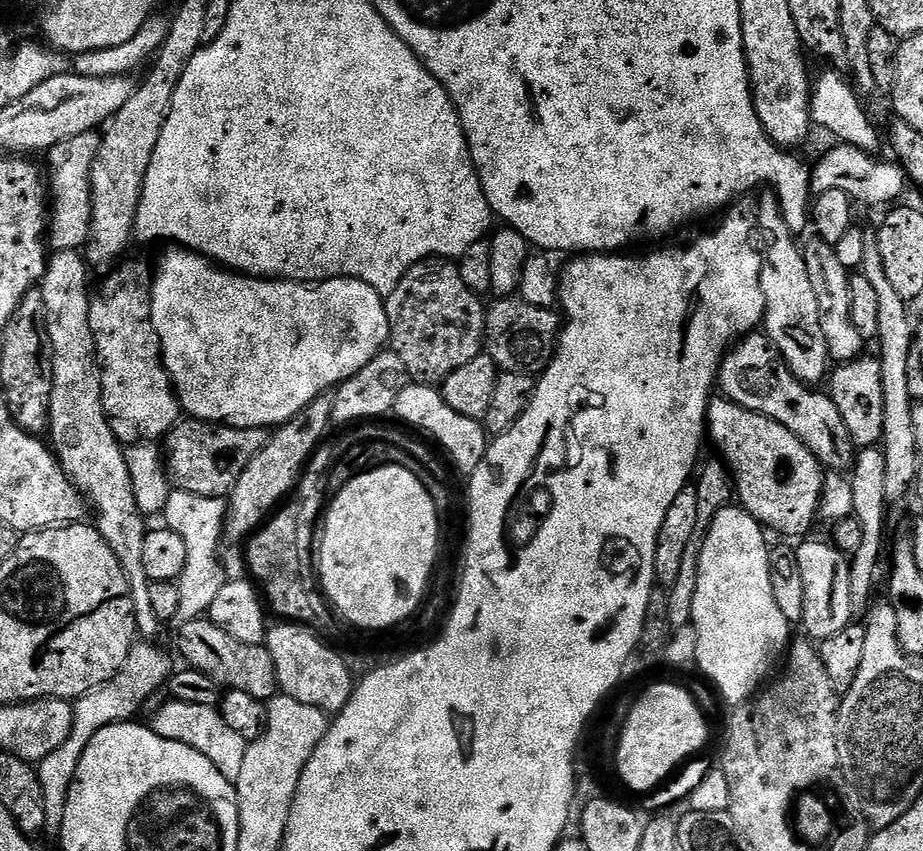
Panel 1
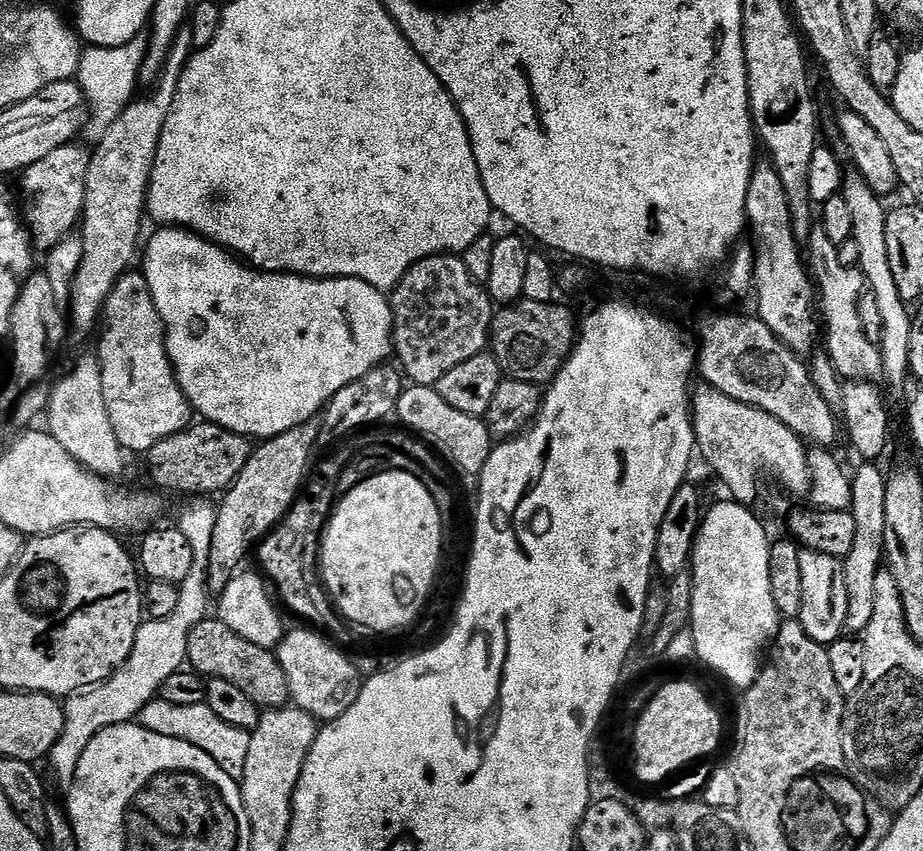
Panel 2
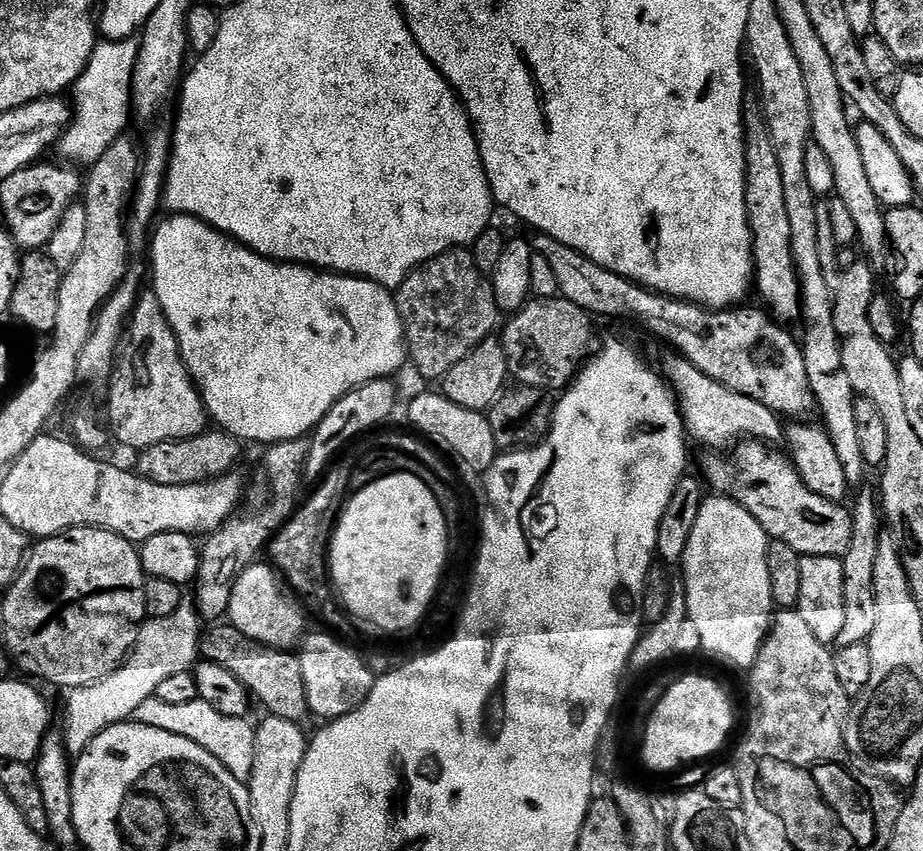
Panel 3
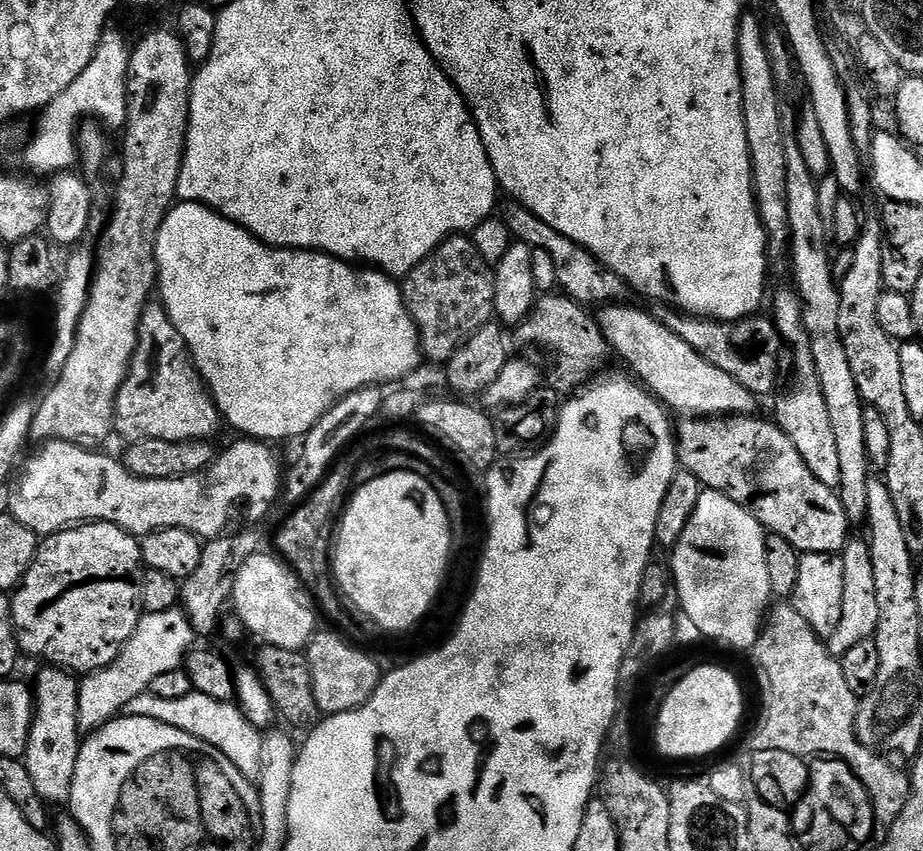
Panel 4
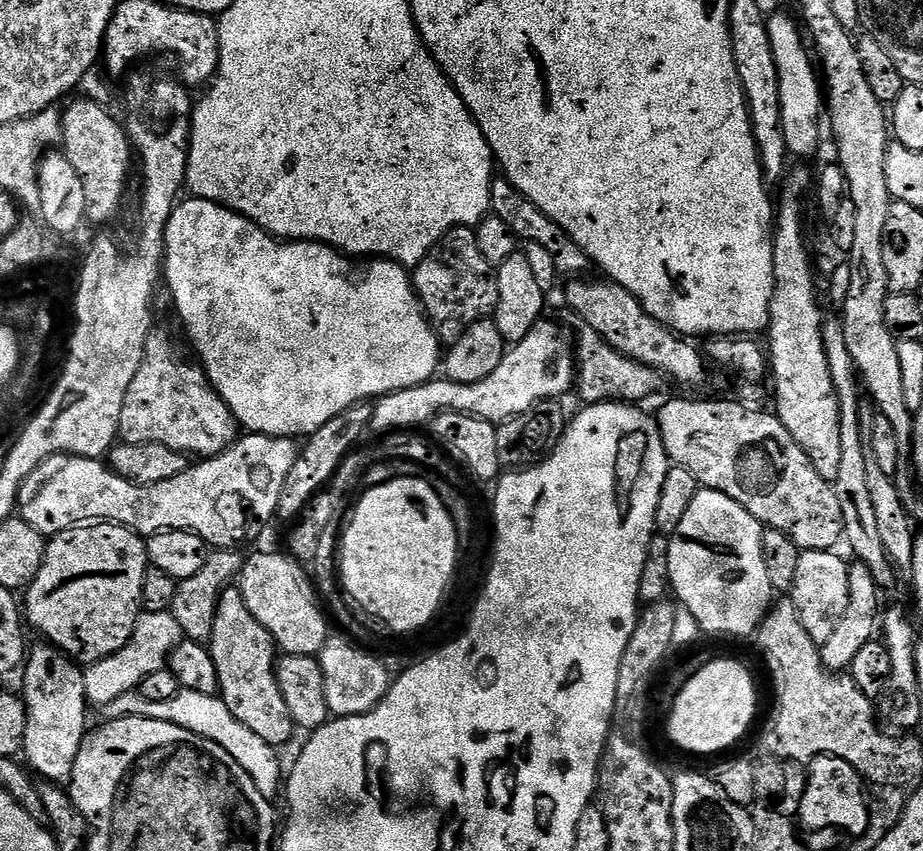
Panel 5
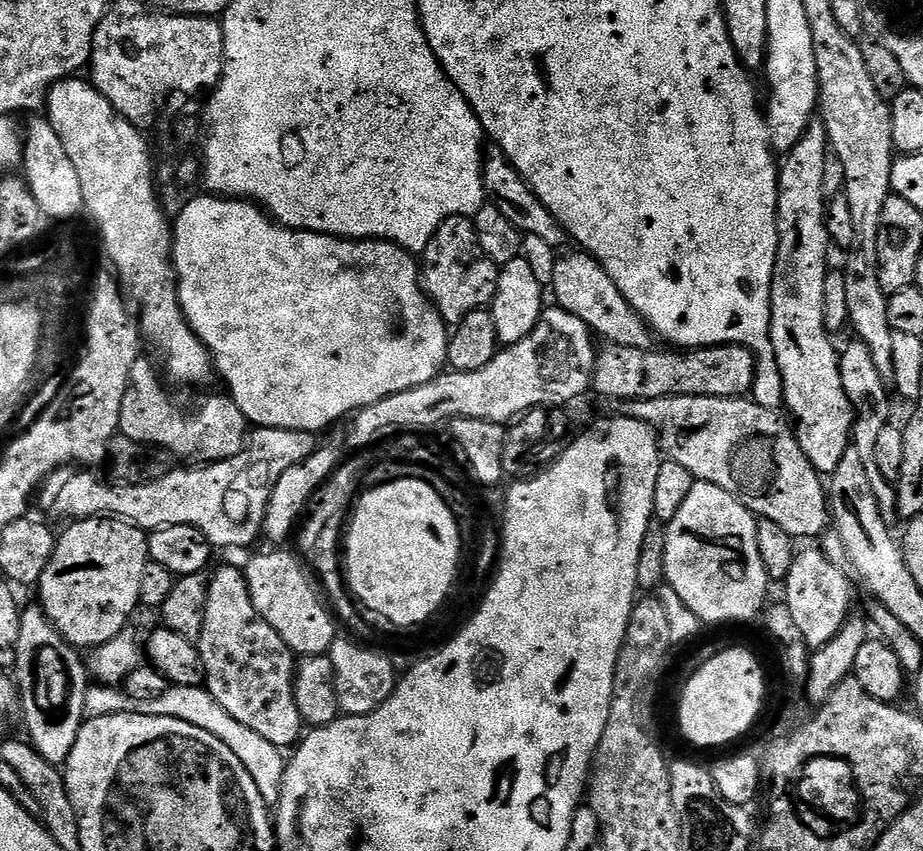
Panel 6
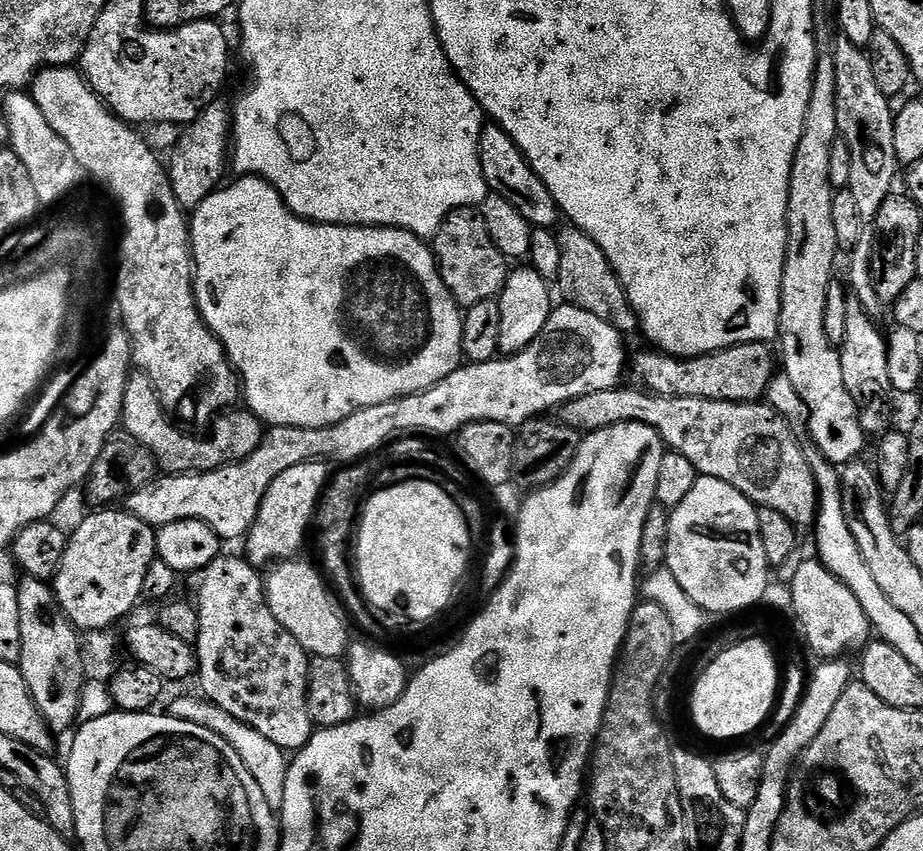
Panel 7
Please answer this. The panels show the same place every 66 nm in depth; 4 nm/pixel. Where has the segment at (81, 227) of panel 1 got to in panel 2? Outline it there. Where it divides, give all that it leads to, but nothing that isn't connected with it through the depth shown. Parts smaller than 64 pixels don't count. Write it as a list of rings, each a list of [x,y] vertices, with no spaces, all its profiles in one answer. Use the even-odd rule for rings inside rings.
[[[83,143],[63,144],[58,146],[58,150],[50,150],[46,158],[38,158],[34,166],[19,173],[18,200],[22,205],[22,220],[32,237],[33,245],[39,251],[41,248],[41,253],[47,254],[51,248],[58,246],[58,242],[69,239],[77,231],[84,215],[86,170],[90,170],[91,157],[91,151]]]

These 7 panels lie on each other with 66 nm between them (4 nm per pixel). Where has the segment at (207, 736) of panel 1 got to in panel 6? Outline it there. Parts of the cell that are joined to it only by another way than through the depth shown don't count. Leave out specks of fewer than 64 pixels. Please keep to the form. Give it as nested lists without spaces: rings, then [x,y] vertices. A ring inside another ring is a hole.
[[[99,682],[93,683],[86,694],[84,714],[87,719],[117,716],[123,712],[136,712],[140,716],[165,716],[178,718],[182,722],[190,722],[190,726],[198,726],[198,730],[206,730],[206,734],[214,734],[218,742],[226,742],[234,754],[238,754],[238,762],[250,770],[250,778],[254,778],[254,786],[262,794],[262,798],[270,806],[279,805],[282,786],[284,785],[285,753],[274,742],[266,742],[262,734],[254,734],[250,726],[242,726],[235,718],[230,718],[222,706],[208,692],[207,687],[191,688],[190,686],[170,686],[158,698],[139,700],[131,691],[120,686],[109,686]]]

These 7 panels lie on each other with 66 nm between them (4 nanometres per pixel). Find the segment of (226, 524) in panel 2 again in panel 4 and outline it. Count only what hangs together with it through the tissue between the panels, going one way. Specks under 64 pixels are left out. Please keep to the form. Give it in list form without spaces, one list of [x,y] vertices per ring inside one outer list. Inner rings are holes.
[[[235,532],[207,541],[202,550],[202,562],[198,562],[198,570],[194,570],[194,574],[190,574],[190,578],[183,580],[180,585],[179,607],[183,608],[197,637],[212,636],[218,632],[226,616],[224,607],[227,609],[232,599],[236,575],[238,570],[242,570],[242,562],[261,551],[258,533]]]

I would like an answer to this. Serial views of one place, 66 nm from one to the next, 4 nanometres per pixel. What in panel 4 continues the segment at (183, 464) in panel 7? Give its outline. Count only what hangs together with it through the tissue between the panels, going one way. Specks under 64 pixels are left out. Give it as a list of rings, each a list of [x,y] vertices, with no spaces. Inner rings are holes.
[[[149,303],[140,319],[138,342],[128,367],[128,377],[122,382],[116,399],[115,431],[120,432],[124,442],[138,440],[165,440],[166,442],[208,442],[219,428],[222,417],[218,406],[212,401],[212,394],[207,384],[200,377],[199,370],[192,363],[186,342],[182,334],[170,322],[168,312],[159,303]]]

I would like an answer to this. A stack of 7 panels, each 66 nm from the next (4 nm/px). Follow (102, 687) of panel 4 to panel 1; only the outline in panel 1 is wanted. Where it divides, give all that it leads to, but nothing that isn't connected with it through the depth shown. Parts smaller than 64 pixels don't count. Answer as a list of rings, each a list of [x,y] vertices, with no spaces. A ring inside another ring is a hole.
[[[172,490],[162,516],[166,518],[167,527],[174,529],[186,542],[186,570],[182,570],[178,581],[182,590],[182,602],[178,610],[184,620],[203,617],[218,598],[218,590],[226,583],[224,568],[220,565],[220,540],[224,536],[224,517],[228,515],[227,503],[218,496],[203,496]],[[152,642],[133,643],[126,662],[100,688],[81,696],[72,704],[72,729],[70,738],[54,750],[54,754],[46,754],[46,758],[35,765],[38,782],[42,782],[42,798],[46,798],[46,829],[52,834],[59,833],[62,818],[66,810],[66,798],[70,794],[70,786],[74,782],[74,774],[78,770],[78,762],[82,762],[82,753],[90,746],[90,738],[111,724],[123,724],[131,721],[140,712],[140,707],[168,683],[168,677],[174,671],[174,665],[168,661],[168,656],[160,648],[155,648]]]

